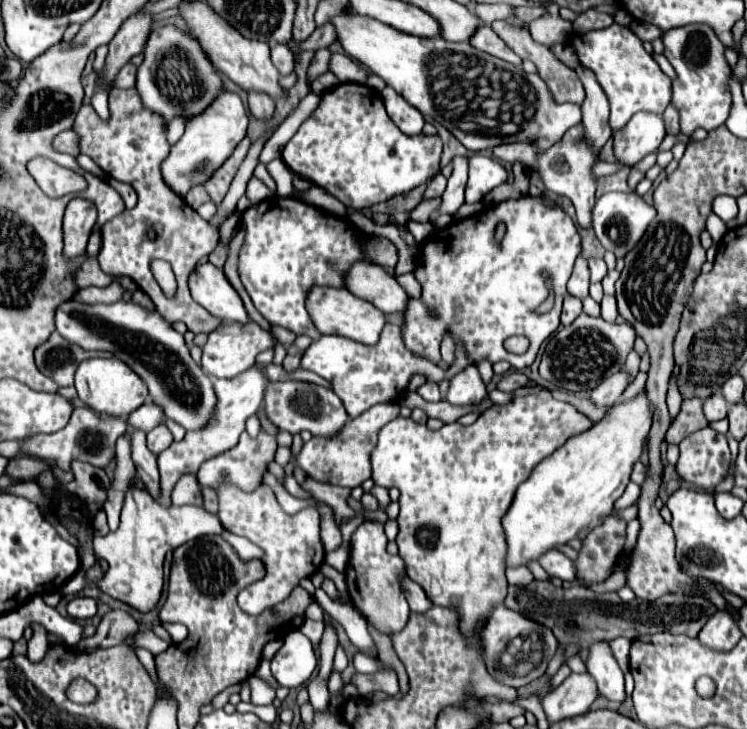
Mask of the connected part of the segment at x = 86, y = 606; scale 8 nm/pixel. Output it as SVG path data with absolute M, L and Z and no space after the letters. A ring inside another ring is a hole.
M75 597L69 605L67 605L67 613L73 619L79 621L87 621L97 613L97 601L95 599L87 599L87 597Z

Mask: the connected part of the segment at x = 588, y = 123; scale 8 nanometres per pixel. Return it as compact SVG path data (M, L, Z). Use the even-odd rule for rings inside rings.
M579 65L575 69L575 73L587 91L587 97L581 105L585 141L589 145L593 145L595 153L599 155L599 151L605 147L605 143L609 141L609 137L613 133L613 129L609 127L609 101L607 101L607 95L603 93L601 85L597 83L595 75L589 69Z

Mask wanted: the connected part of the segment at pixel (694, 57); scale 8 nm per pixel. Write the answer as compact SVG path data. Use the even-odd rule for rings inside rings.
M685 25L675 27L663 33L665 51L663 55L669 59L677 73L677 85L673 85L673 107L679 111L681 121L681 133L691 137L691 133L699 127L713 131L721 127L731 109L731 95L727 91L727 77L731 73L731 67L723 59L725 47L717 39L711 27L707 25Z

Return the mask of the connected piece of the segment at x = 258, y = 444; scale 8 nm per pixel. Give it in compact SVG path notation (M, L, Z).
M245 431L241 435L237 447L229 449L227 453L221 453L221 455L217 455L201 465L201 469L197 473L199 485L215 489L223 479L223 481L231 481L233 485L237 485L243 491L251 491L251 489L255 489L255 485L263 483L263 475L267 473L267 465L273 461L275 451L277 451L277 441L273 435L261 431L259 437L249 437L249 433Z

